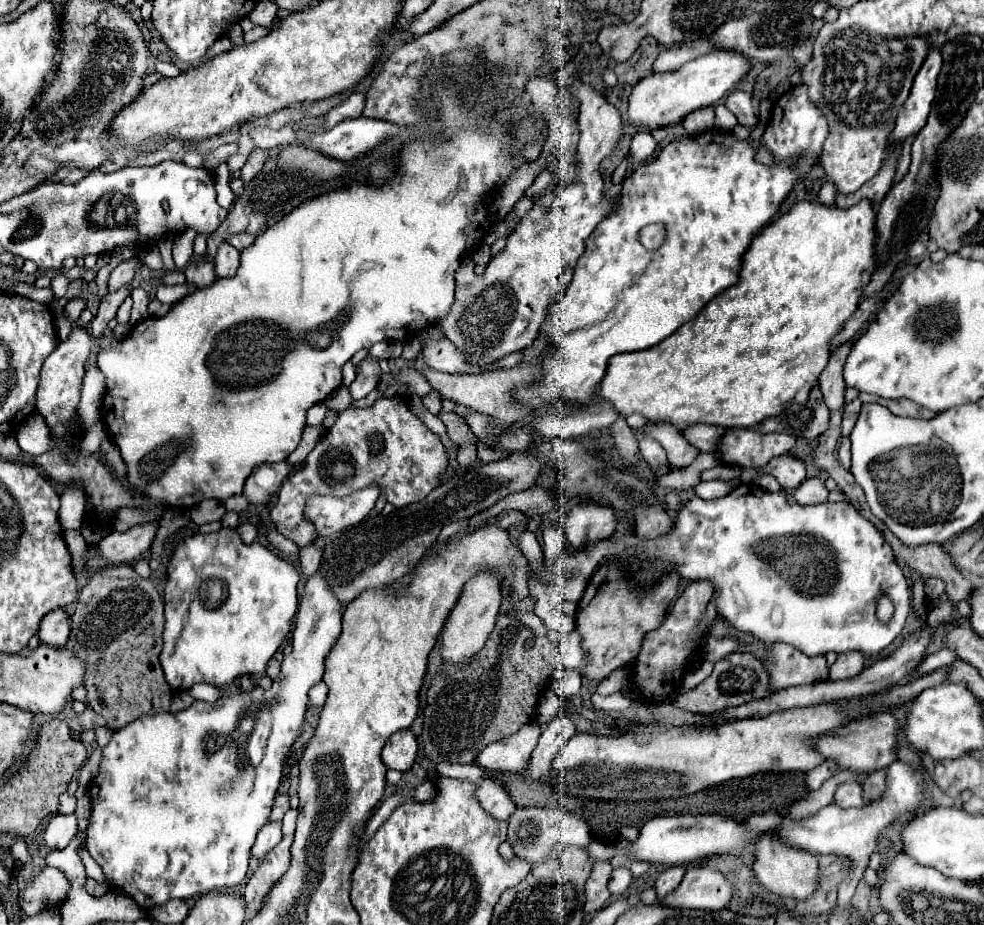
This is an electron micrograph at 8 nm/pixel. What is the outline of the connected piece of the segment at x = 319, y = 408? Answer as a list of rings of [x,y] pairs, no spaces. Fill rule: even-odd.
[[[318,403],[318,405],[310,407],[308,415],[306,415],[306,425],[320,425],[322,419],[326,417],[326,411],[328,411],[326,403]]]

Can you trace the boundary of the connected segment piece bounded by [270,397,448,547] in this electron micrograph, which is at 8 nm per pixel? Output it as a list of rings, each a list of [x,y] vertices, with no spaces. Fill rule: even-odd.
[[[404,397],[378,399],[368,409],[350,407],[338,413],[334,427],[326,431],[306,457],[306,465],[282,483],[278,503],[270,509],[270,519],[276,531],[302,547],[318,537],[314,525],[302,515],[306,495],[346,495],[376,483],[382,493],[386,493],[388,503],[406,507],[414,501],[422,501],[422,497],[438,487],[438,479],[446,471],[446,465],[448,459],[440,437],[410,413]]]

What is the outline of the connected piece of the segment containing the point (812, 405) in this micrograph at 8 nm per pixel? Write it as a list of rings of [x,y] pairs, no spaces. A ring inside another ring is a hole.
[[[818,385],[810,391],[810,397],[804,405],[790,405],[780,415],[764,419],[756,429],[760,433],[788,433],[794,437],[816,439],[828,427],[830,413],[822,401]]]

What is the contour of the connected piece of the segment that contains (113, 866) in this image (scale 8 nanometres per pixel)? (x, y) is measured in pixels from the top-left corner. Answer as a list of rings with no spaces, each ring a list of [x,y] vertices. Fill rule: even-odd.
[[[314,573],[306,587],[304,587],[304,595],[300,599],[300,607],[296,613],[296,627],[292,633],[292,653],[284,657],[282,667],[280,667],[280,675],[274,679],[274,685],[264,691],[264,695],[252,695],[252,691],[226,691],[216,703],[204,703],[204,701],[194,701],[188,709],[178,711],[178,713],[156,713],[156,715],[146,715],[146,717],[138,717],[138,721],[132,721],[130,725],[126,725],[124,729],[118,729],[110,743],[104,747],[102,753],[102,763],[100,763],[100,773],[94,779],[94,789],[90,785],[90,801],[92,801],[92,811],[90,811],[90,823],[88,823],[88,831],[86,831],[86,849],[88,853],[94,857],[94,861],[102,867],[104,877],[108,881],[110,887],[124,891],[126,895],[130,895],[142,909],[154,909],[158,905],[164,905],[172,899],[192,899],[200,893],[210,893],[210,891],[222,891],[222,889],[230,889],[240,885],[246,879],[246,871],[248,871],[248,859],[250,859],[250,849],[254,845],[256,833],[270,821],[270,811],[274,805],[274,797],[276,791],[280,787],[282,781],[282,771],[288,763],[290,751],[294,747],[294,743],[298,741],[298,737],[302,735],[302,725],[306,719],[306,711],[308,711],[308,691],[322,681],[324,675],[324,659],[328,657],[330,649],[336,645],[340,631],[342,631],[342,613],[344,613],[344,605],[334,597],[334,593],[330,593],[330,587],[326,585],[326,579],[320,573]],[[248,719],[248,731],[246,731],[246,741],[238,747],[238,743],[234,741],[234,731],[240,727],[240,723]]]

